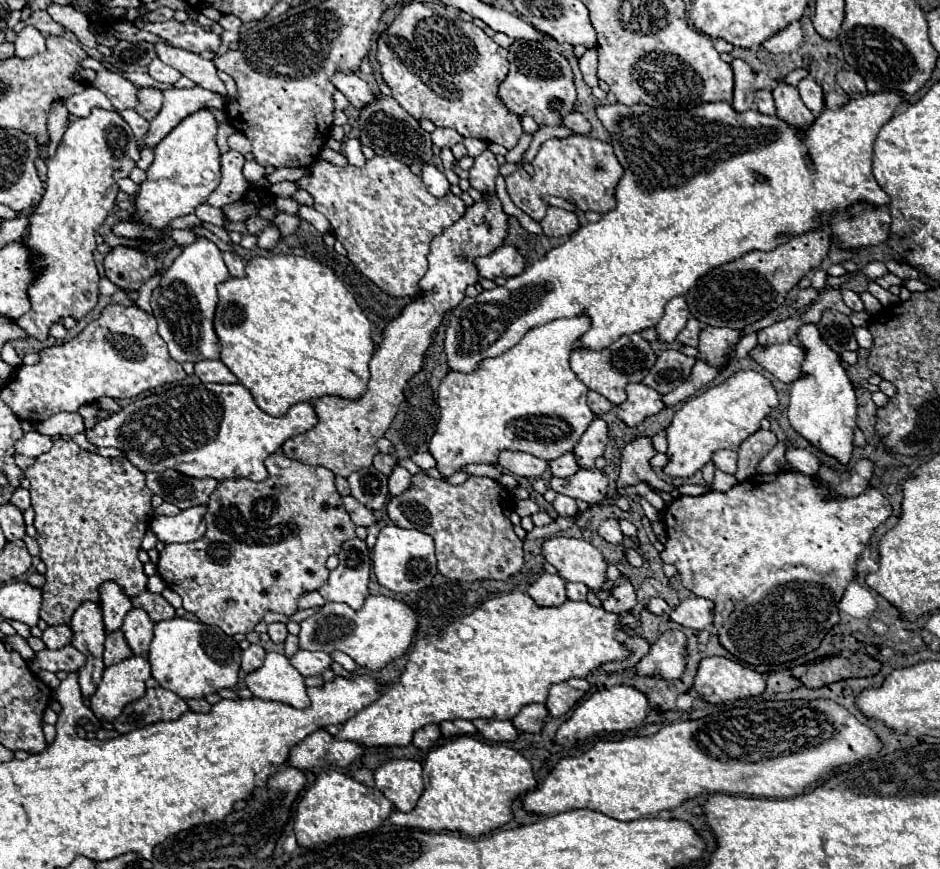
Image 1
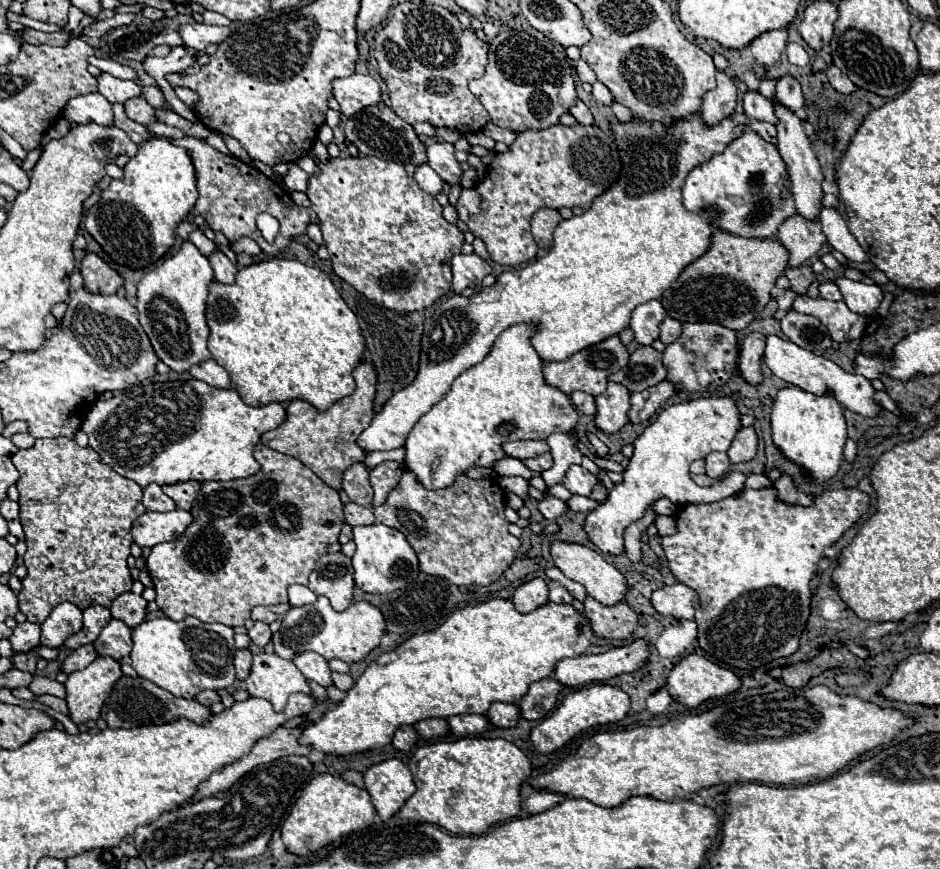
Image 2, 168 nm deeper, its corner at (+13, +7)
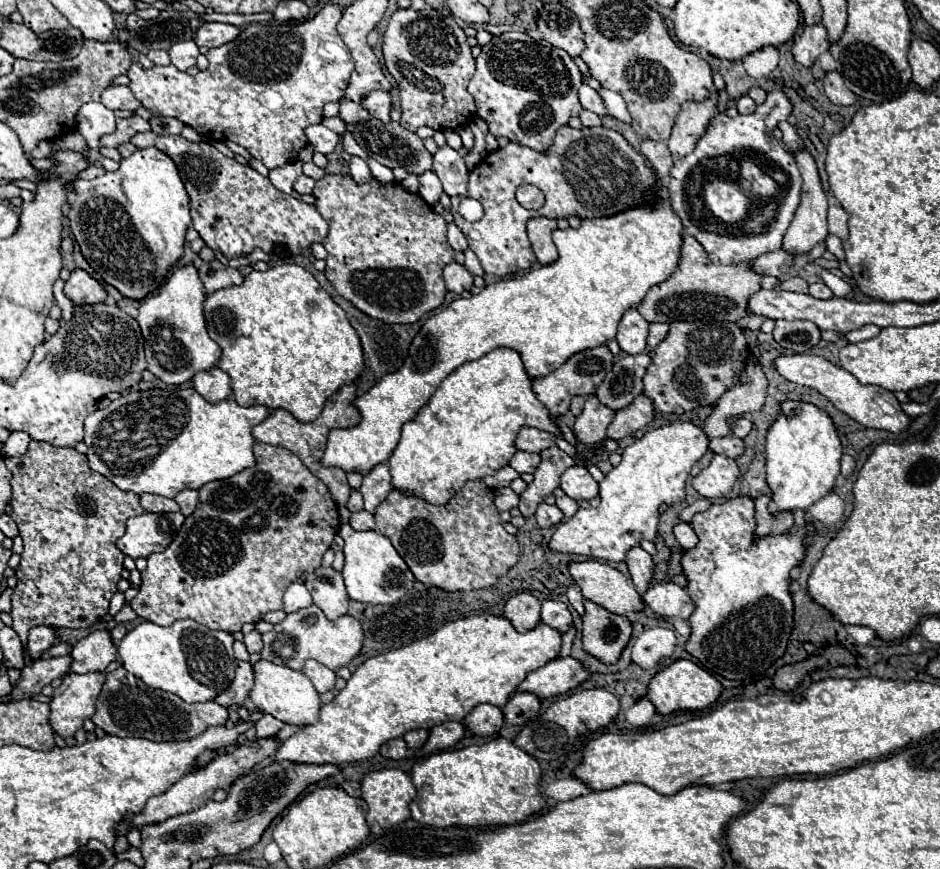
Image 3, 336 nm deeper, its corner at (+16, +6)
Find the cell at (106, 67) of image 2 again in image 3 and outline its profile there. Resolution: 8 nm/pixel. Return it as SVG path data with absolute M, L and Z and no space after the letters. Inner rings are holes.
M336 3L324 5L312 19L298 25L294 21L284 23L250 23L242 27L240 35L220 47L208 51L208 69L198 75L178 71L174 65L142 69L130 65L130 89L146 109L164 117L176 117L184 125L196 129L204 139L234 141L250 151L250 155L262 161L268 169L284 167L298 159L298 153L306 147L308 139L304 129L322 121L322 107L328 101L340 101L354 69L348 47L342 43L336 25L342 19L342 7Z

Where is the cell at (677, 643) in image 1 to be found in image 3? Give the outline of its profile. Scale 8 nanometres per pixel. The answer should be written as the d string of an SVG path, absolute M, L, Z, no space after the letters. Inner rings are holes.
M558 657L544 667L528 673L518 691L536 693L540 699L564 695L590 679L590 671L574 657Z

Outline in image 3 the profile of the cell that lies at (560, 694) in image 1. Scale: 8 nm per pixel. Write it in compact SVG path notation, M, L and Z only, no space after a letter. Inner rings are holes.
M522 691L522 693L514 693L514 697L508 701L508 705L502 707L502 711L508 723L522 727L538 715L540 707L542 707L542 701L538 695Z

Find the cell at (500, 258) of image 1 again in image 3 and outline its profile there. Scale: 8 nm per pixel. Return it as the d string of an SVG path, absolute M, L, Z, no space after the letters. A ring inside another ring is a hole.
M450 263L444 267L444 281L448 291L452 293L462 293L462 291L470 291L474 285L474 275L460 263Z

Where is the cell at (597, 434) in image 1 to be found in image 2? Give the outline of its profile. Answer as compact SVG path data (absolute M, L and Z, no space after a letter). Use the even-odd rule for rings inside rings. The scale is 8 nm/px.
M551 434L547 438L547 444L551 448L553 466L549 470L545 470L541 474L541 478L545 480L547 488L551 488L563 480L563 476L571 464L581 464L583 454L579 452L577 442L571 434Z

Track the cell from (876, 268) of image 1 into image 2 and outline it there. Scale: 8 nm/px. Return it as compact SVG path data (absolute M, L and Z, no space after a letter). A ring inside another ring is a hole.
M831 206L831 208L821 210L821 228L823 228L823 234L827 236L827 242L835 250L839 250L847 260L853 260L853 262L867 260L865 250L859 246L855 236L851 236L847 222L837 208Z

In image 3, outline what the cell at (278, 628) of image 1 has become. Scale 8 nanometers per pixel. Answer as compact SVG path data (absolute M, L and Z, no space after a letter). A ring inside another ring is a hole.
M252 629L250 633L246 633L244 635L244 645L246 645L246 649L248 649L248 653L258 653L258 651L262 651L262 635L256 631L256 629Z

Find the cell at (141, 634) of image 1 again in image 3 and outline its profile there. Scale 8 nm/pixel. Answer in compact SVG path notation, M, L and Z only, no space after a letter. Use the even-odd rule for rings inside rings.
M100 629L80 639L72 649L72 667L74 673L90 673L90 671L106 671L106 667L116 661L118 649L112 641L110 631Z

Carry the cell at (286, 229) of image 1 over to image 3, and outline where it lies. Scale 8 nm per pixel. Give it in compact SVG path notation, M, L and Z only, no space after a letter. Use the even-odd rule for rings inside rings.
M148 131L136 133L130 143L138 149L154 145L172 157L190 195L192 227L210 249L222 251L228 259L248 255L254 247L260 247L272 261L286 261L312 243L322 243L328 233L328 223L314 205L306 205L296 197L278 191L268 177L260 175L250 165L242 165L222 155L206 141L192 143L180 135L156 135Z

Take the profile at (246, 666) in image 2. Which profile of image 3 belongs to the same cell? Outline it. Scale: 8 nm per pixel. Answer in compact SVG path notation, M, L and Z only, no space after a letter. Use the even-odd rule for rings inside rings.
M236 661L236 677L234 677L232 685L226 691L222 691L220 695L216 695L214 701L222 707L242 705L252 689L252 685L254 685L252 665L248 661Z

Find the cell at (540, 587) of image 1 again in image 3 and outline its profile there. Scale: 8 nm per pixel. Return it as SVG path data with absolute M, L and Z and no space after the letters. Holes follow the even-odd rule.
M516 593L504 605L504 617L512 621L516 631L524 633L540 623L540 601L532 593Z

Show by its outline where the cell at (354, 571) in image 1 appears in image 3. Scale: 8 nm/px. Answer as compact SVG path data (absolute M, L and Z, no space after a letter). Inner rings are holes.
M318 567L308 575L306 589L328 619L334 621L348 611L350 597L346 593L344 577L340 571L332 567Z

